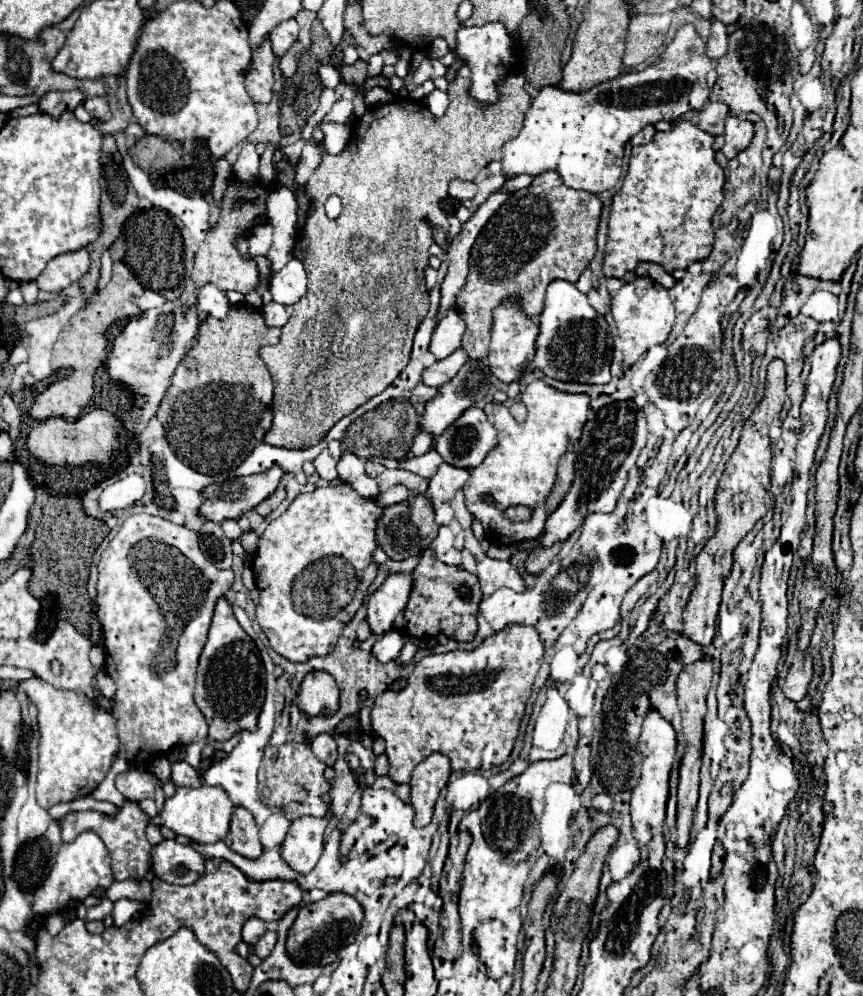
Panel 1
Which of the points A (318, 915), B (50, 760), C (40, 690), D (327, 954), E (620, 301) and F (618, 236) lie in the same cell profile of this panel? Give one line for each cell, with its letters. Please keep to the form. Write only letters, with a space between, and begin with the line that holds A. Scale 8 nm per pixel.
A D
B C
E
F

